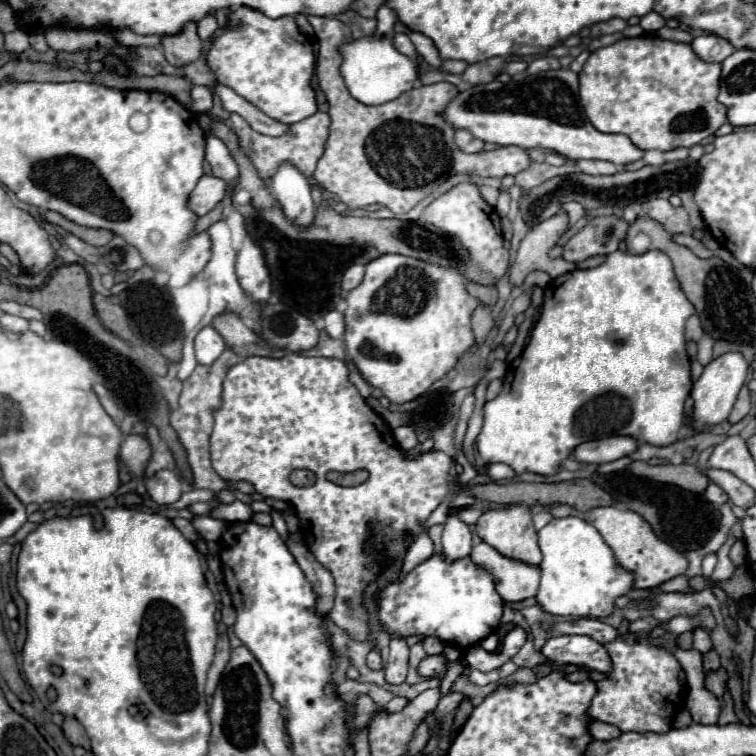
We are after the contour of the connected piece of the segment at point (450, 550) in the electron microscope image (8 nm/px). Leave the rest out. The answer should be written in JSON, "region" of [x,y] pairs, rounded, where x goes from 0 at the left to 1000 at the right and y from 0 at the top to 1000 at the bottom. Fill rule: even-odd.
{"region":[[[594,681],[586,702],[586,737],[589,742],[607,742],[623,731],[623,702],[602,681]]]}

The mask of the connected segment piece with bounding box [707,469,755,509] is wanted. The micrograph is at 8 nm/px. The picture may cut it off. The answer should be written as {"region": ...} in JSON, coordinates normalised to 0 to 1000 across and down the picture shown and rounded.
{"region":[[[935,620],[935,631],[964,655],[964,663],[970,668],[991,673],[999,665],[996,663],[999,649],[988,639],[983,639],[980,634],[975,634],[970,626],[954,623],[954,620]]]}

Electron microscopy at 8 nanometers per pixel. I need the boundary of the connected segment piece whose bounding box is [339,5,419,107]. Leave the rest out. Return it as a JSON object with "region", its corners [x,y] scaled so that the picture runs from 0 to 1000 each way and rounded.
{"region":[[[504,7],[499,15],[499,38],[493,46],[488,49],[478,49],[478,52],[467,52],[462,57],[454,57],[448,62],[448,70],[454,75],[451,83],[451,99],[454,107],[464,123],[464,128],[470,128],[475,136],[480,139],[507,139],[512,134],[525,131],[528,126],[533,126],[536,120],[541,120],[549,107],[552,107],[552,83],[544,81],[541,75],[530,73],[522,60],[520,60],[520,30],[525,28],[525,20],[520,12],[515,12],[512,7]]]}

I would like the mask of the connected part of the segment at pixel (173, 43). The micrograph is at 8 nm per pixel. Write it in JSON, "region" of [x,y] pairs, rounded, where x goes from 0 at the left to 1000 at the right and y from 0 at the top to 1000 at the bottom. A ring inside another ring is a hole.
{"region":[[[247,30],[245,38],[237,46],[213,49],[213,54],[216,54],[216,67],[218,67],[221,81],[231,89],[250,86],[250,83],[261,81],[269,70],[266,52],[261,49],[261,33],[258,30]]]}

